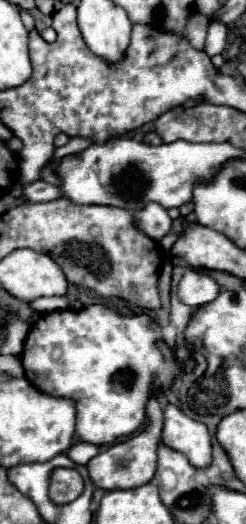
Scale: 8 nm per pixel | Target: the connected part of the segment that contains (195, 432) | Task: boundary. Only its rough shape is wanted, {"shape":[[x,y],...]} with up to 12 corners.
{"shape":[[175,405],[165,407],[163,445],[193,467],[213,461],[203,423]]}

